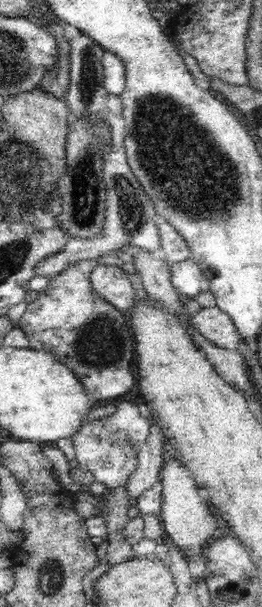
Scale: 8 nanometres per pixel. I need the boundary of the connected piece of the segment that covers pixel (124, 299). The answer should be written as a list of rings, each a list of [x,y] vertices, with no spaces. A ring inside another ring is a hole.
[[[98,264],[91,272],[93,288],[115,307],[129,311],[135,303],[135,286],[129,272],[121,266]]]

